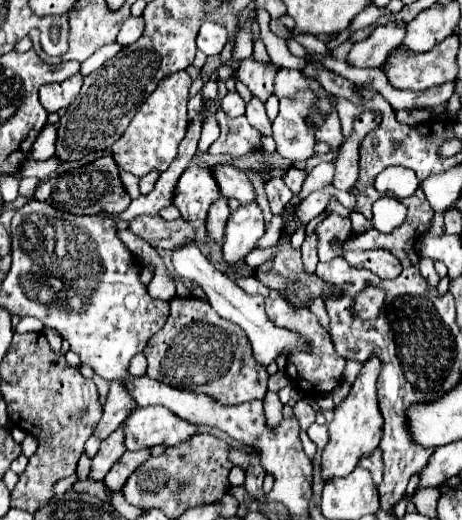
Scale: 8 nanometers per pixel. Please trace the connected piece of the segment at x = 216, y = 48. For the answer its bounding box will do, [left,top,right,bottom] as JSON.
[196,22,228,56]

